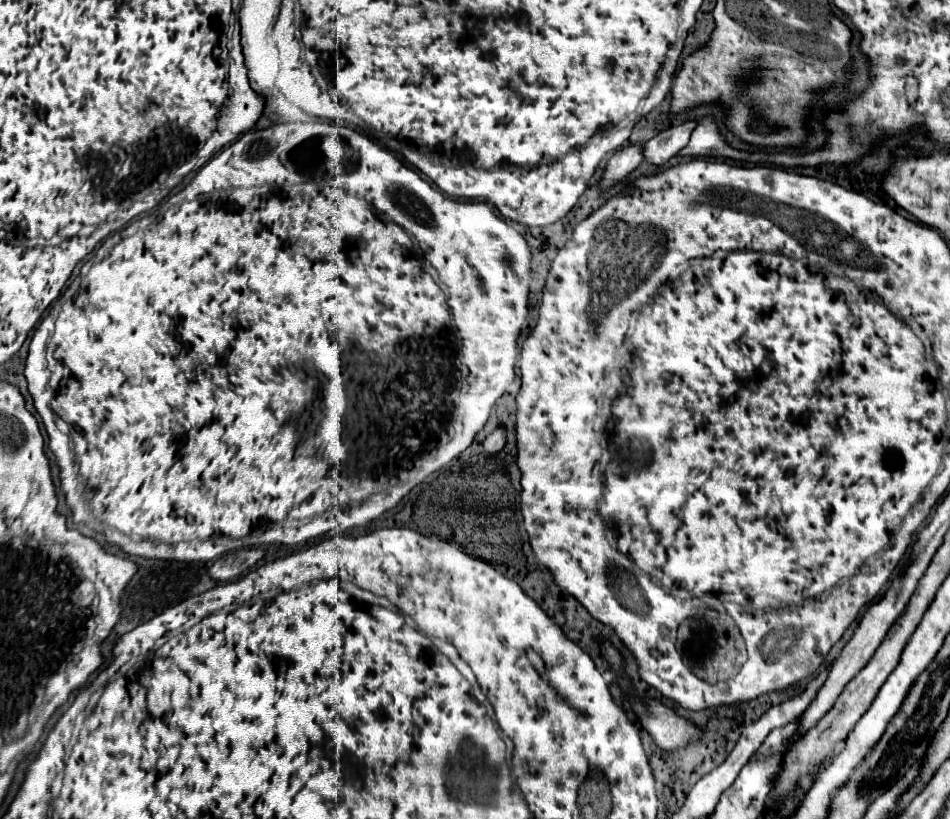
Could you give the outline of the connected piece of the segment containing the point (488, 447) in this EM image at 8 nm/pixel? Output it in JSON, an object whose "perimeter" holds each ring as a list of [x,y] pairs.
{"perimeter":[[[496,428],[490,436],[486,436],[486,440],[482,442],[482,448],[488,454],[496,454],[496,452],[500,452],[504,448],[504,444],[506,444],[506,430]]]}

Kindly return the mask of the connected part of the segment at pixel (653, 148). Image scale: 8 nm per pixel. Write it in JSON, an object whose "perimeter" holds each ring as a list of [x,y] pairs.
{"perimeter":[[[688,120],[656,134],[644,146],[644,160],[652,162],[654,166],[664,166],[672,156],[676,156],[688,144],[690,134],[696,126],[698,126],[696,120]]]}

